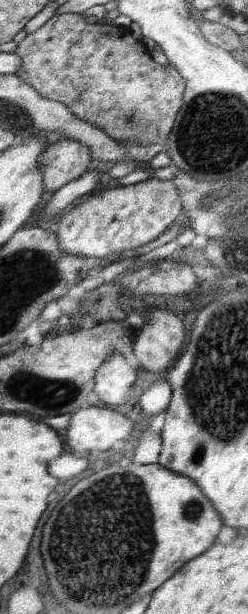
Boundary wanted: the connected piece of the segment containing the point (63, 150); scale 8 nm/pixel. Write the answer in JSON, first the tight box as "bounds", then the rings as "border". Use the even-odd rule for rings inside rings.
{"bounds":[39,138,93,192],"border":[[[62,138],[47,145],[45,150],[39,162],[44,192],[54,192],[79,178],[93,160],[90,148],[78,140]]]}

